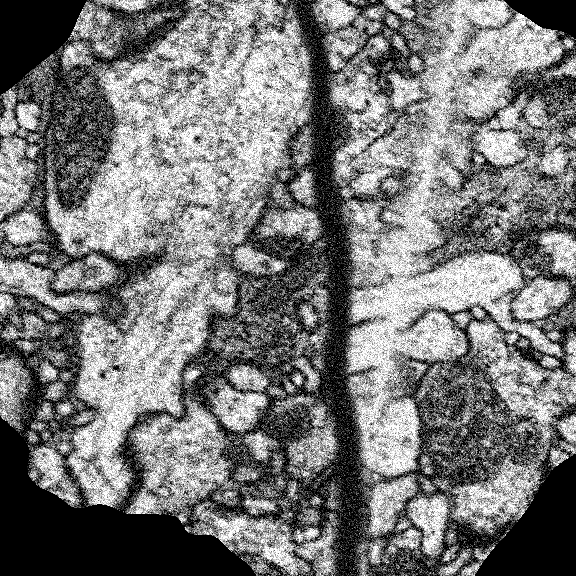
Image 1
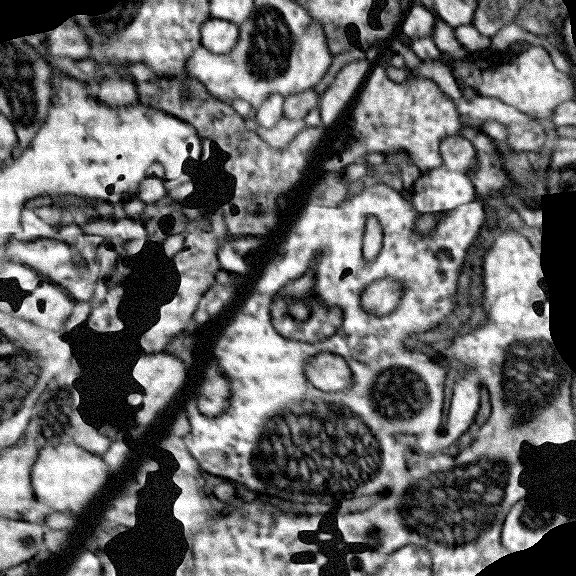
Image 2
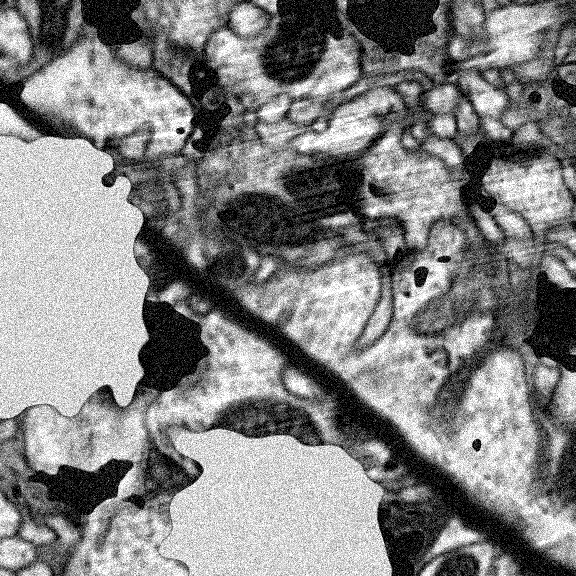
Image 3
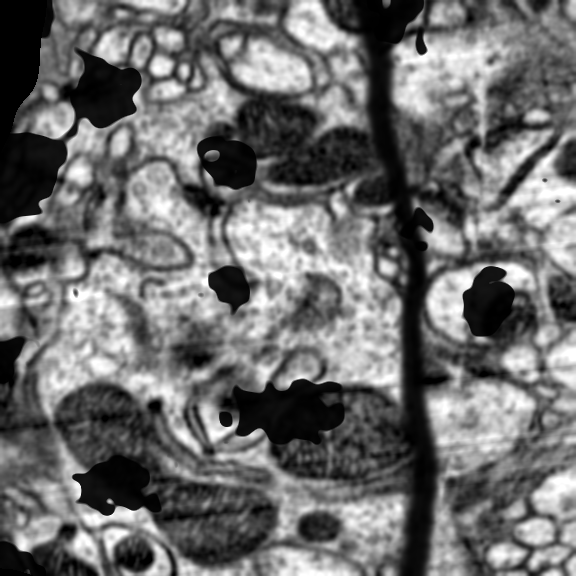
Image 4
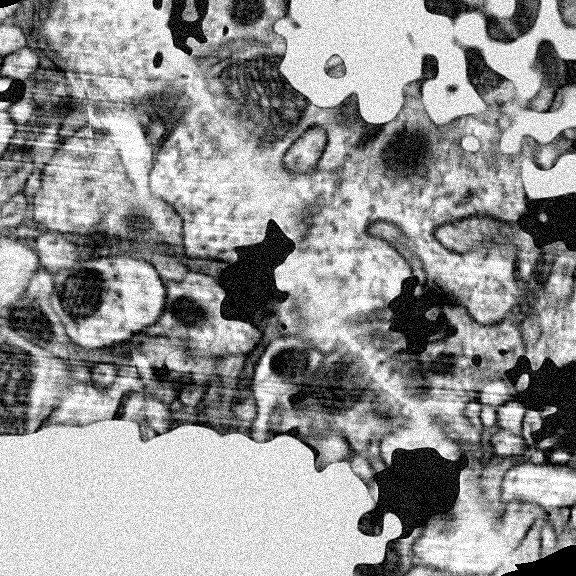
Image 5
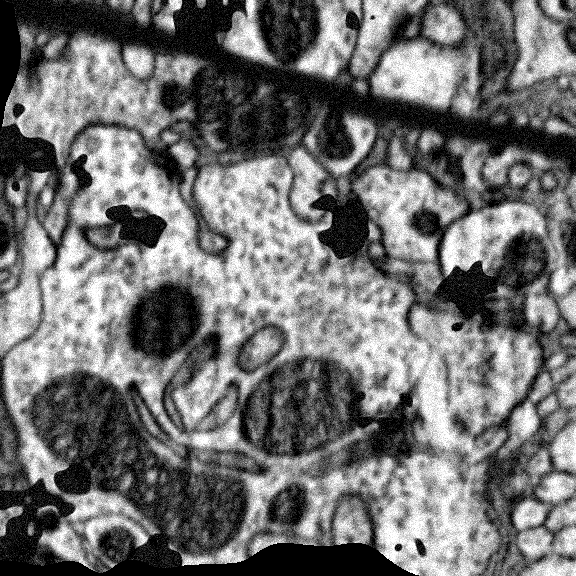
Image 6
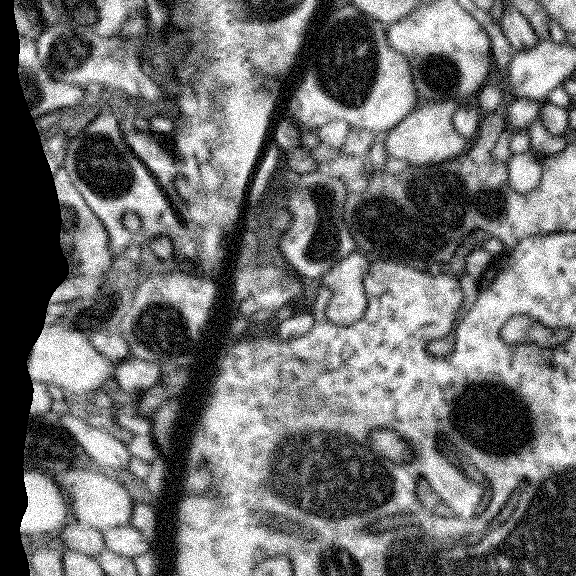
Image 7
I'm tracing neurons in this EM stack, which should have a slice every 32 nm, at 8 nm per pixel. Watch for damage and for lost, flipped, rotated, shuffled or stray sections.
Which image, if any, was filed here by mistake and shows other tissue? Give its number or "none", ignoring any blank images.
1

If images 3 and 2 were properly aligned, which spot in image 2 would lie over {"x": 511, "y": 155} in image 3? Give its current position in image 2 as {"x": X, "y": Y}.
{"x": 498, "y": 58}

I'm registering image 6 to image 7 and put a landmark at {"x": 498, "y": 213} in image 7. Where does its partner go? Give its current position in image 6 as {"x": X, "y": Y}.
{"x": 163, "y": 105}

